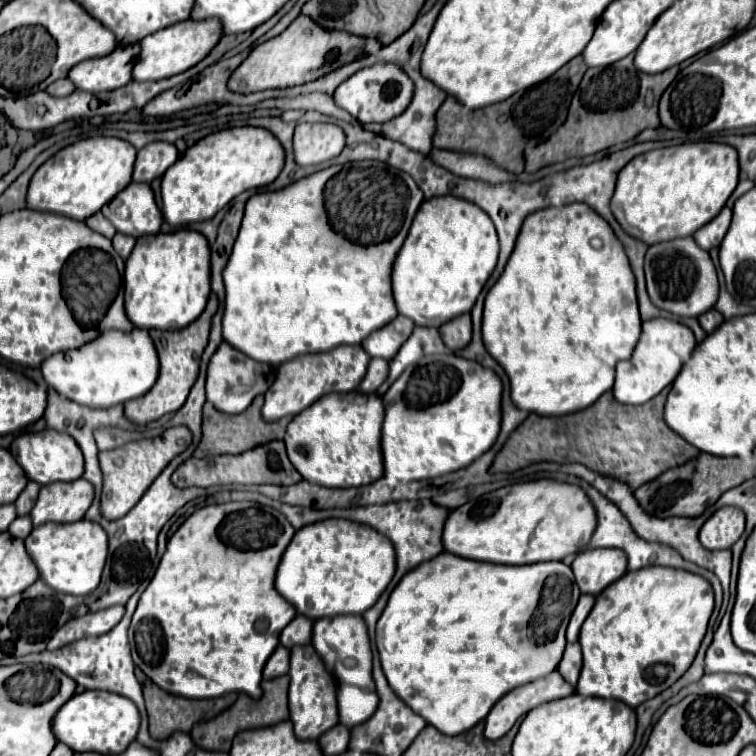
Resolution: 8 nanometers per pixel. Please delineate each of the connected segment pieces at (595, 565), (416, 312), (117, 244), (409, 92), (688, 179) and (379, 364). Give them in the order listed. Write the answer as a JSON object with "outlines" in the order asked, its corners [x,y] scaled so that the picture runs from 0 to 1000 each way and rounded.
{"outlines":[[[[784,726],[784,729],[766,731],[763,739],[758,742],[755,753],[761,758],[761,769],[769,779],[769,784],[792,787],[803,774],[808,774],[811,769],[816,769],[819,763],[824,763],[829,758],[829,737],[819,726]]],[[[597,258],[560,266],[546,290],[541,311],[520,348],[517,369],[520,369],[520,396],[525,411],[546,422],[546,427],[554,433],[583,433],[583,427],[591,427],[604,417],[620,414],[642,372],[647,369],[647,364],[657,351],[657,337],[660,337],[657,308],[642,279],[636,279],[634,274],[628,274],[615,263],[610,266]]],[[[155,308],[155,311],[149,313],[149,329],[152,329],[163,343],[171,340],[171,335],[176,332],[176,327],[179,327],[179,313],[171,313],[171,311],[163,311],[163,308]]],[[[499,83],[493,89],[472,94],[459,107],[454,107],[440,126],[443,139],[456,144],[478,165],[509,163],[512,157],[530,152],[530,147],[536,147],[536,142],[544,136],[544,128],[546,128],[546,107],[525,86],[517,83]]],[[[911,189],[866,197],[835,210],[816,234],[808,279],[821,303],[856,324],[911,313],[938,295],[975,245],[975,200],[954,189]]],[[[491,475],[485,496],[478,504],[472,517],[478,517],[478,520],[496,520],[501,515],[501,509],[512,501],[512,493],[515,493],[515,488],[512,488],[512,478],[509,475]]]]}

